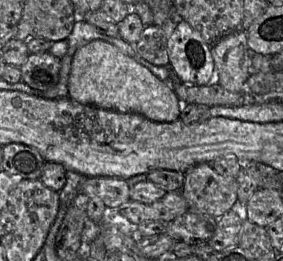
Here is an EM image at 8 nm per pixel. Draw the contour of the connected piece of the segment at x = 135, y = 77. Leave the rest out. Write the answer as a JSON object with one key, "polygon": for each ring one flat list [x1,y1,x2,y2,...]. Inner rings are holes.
{"polygon":[[92,40,75,52,68,79,68,97,105,110,137,113,155,122,176,121,183,104,168,82,160,80,116,46,103,40]]}

